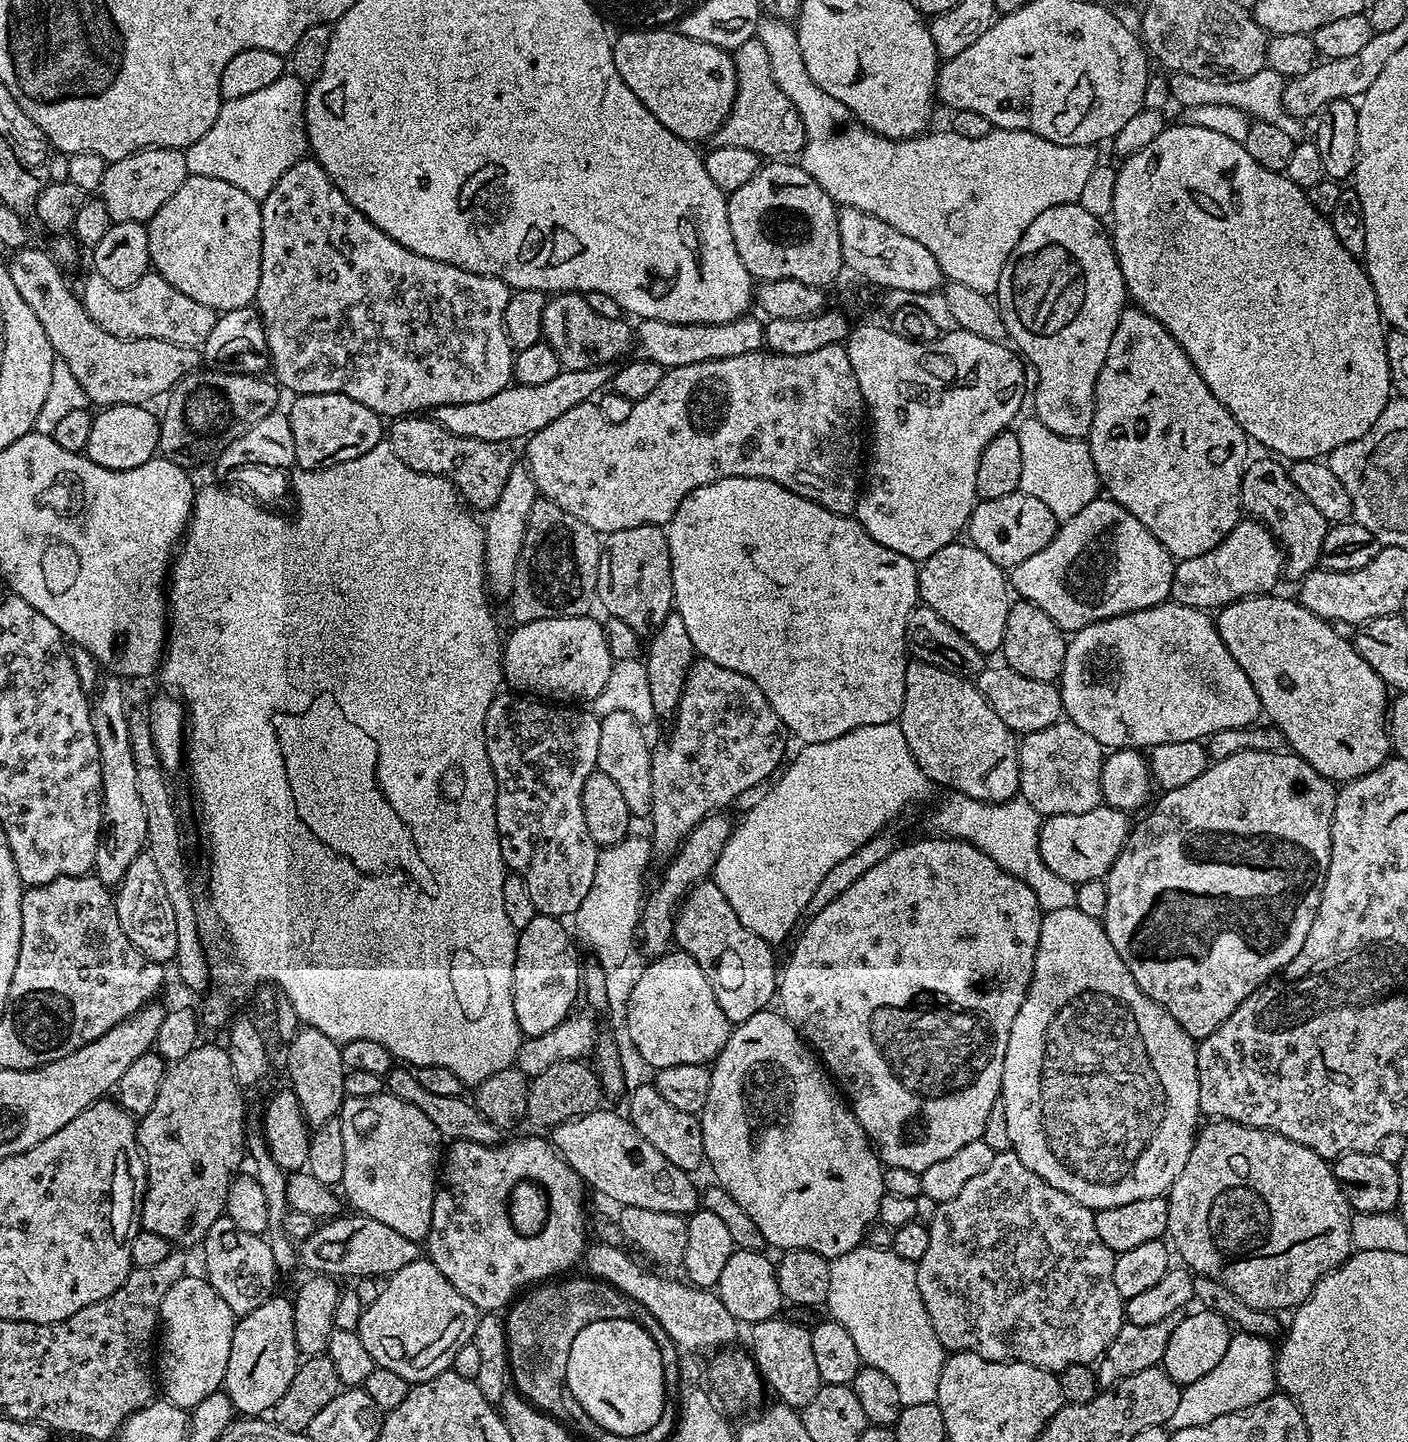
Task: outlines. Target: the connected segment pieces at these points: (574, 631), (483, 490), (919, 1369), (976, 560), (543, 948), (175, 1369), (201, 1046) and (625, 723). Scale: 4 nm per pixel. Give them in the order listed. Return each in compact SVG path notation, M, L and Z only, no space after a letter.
M548 617L517 625L502 646L505 683L515 691L546 700L593 701L606 686L614 661L606 646L603 623L590 617Z
M409 414L393 419L386 428L386 443L399 460L410 466L410 470L446 477L460 493L460 499L472 510L487 510L498 502L502 486L506 486L506 478L510 478L510 470L514 467L511 443L462 438L458 434L450 434L438 426L436 420L424 414Z
M861 1246L836 1257L830 1263L830 1294L827 1311L831 1319L846 1326L854 1346L858 1346L861 1361L874 1370L882 1370L894 1381L898 1398L903 1406L935 1404L938 1394L938 1378L942 1378L942 1366L946 1359L946 1350L934 1334L934 1326L926 1314L922 1294L918 1290L916 1264L906 1258L898 1258L891 1247L868 1248Z
M953 542L942 546L942 550L930 554L930 558L926 558L919 565L919 599L922 601L923 607L934 610L934 614L938 614L950 626L954 626L954 630L958 630L958 634L962 634L962 638L966 638L966 642L974 645L979 652L999 653L1004 646L1006 618L1010 607L1010 599L1008 600L1008 596L1010 597L1009 577L1006 575L1005 569L990 562L990 558L986 558L986 554L982 554L982 550L975 548L971 542L960 543Z
M538 914L528 925L519 929L512 993L514 1014L525 1037L541 1036L554 1030L554 1026L573 1015L577 1007L576 995L579 997L582 992L582 959L576 953L564 924L563 919Z
M192 1275L174 1282L162 1298L162 1335L158 1340L158 1384L164 1387L163 1399L185 1410L196 1408L202 1398L221 1391L238 1319L203 1275Z
M201 1042L196 1045L194 1050L190 1050L190 1054L186 1054L186 1058L167 1065L164 1077L162 1078L162 1086L158 1086L158 1098L154 1098L154 1106L150 1106L148 1113L139 1117L136 1130L136 1140L140 1144L140 1151L143 1155L146 1169L144 1202L140 1205L140 1223L143 1231L153 1232L162 1238L166 1238L169 1245L172 1246L188 1246L184 1244L199 1245L201 1241L203 1241L206 1230L210 1230L210 1226L214 1226L214 1222L218 1222L218 1218L225 1215L228 1206L228 1191L238 1172L236 1167L238 1167L243 1160L246 1160L243 1095L245 1096L245 1093L242 1091L238 1081L234 1078L234 1066L230 1066L230 1054L228 1053L227 1047L220 1045L219 1048L216 1044Z
M628 713L606 714L601 719L597 769L606 773L620 787L633 817L647 817L652 811L652 748L644 737L645 725Z

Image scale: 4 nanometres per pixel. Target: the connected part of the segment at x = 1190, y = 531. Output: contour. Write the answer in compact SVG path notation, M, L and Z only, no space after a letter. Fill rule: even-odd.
M1125 307L1123 314L1118 318L1118 330L1114 330L1114 338L1110 338L1110 350L1106 350L1106 362L1102 362L1102 370L1098 374L1094 418L1086 439L1090 454L1094 458L1094 470L1098 474L1103 491L1114 502L1130 510L1130 514L1134 514L1134 518L1138 518L1138 522L1142 522L1142 526L1146 526L1146 530L1150 530L1150 534L1154 534L1154 538L1158 538L1158 542L1162 542L1162 546L1166 546L1166 550L1177 561L1198 558L1214 550L1214 546L1218 546L1218 542L1222 542L1222 538L1226 538L1226 534L1230 534L1230 530L1234 530L1234 526L1240 523L1242 519L1240 487L1242 474L1250 460L1249 438L1242 430L1242 426L1238 426L1230 410L1226 410L1226 406L1222 406L1222 402L1218 402L1218 398L1210 394L1210 386L1202 382L1202 374L1198 374L1198 370L1192 365L1182 346L1178 346L1178 342L1166 330L1166 326L1162 326L1162 322L1158 322L1141 308Z

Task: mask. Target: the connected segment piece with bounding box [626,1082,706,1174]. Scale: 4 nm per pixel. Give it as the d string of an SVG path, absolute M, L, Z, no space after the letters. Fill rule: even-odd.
M652 1082L640 1084L633 1090L632 1097L628 1100L626 1115L638 1130L638 1134L642 1134L642 1138L646 1138L646 1142L650 1142L654 1150L659 1150L666 1162L674 1162L674 1166L689 1174L695 1173L695 1168L705 1167L699 1115L683 1113L677 1107L670 1106Z

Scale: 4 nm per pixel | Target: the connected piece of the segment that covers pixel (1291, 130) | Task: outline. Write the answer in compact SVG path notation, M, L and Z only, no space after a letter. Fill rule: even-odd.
M1267 66L1251 78L1234 81L1202 79L1181 72L1171 73L1168 79L1172 96L1171 101L1182 106L1183 109L1187 110L1206 105L1234 106L1235 109L1240 109L1257 120L1270 122L1280 130L1285 131L1292 140L1298 142L1305 137L1303 136L1303 121L1297 116L1289 115L1284 108L1285 83L1285 77Z

